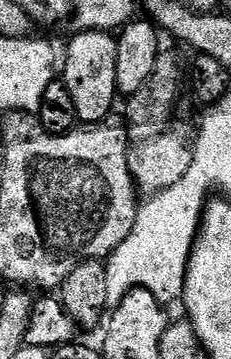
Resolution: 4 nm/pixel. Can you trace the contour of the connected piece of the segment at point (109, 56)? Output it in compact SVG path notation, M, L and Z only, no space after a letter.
M84 31L73 36L75 39L70 43L70 56L66 59L66 76L64 82L68 93L72 93L72 102L76 105L79 124L89 125L103 122L106 115L114 107L114 99L118 95L116 85L116 49L118 40L108 31Z

